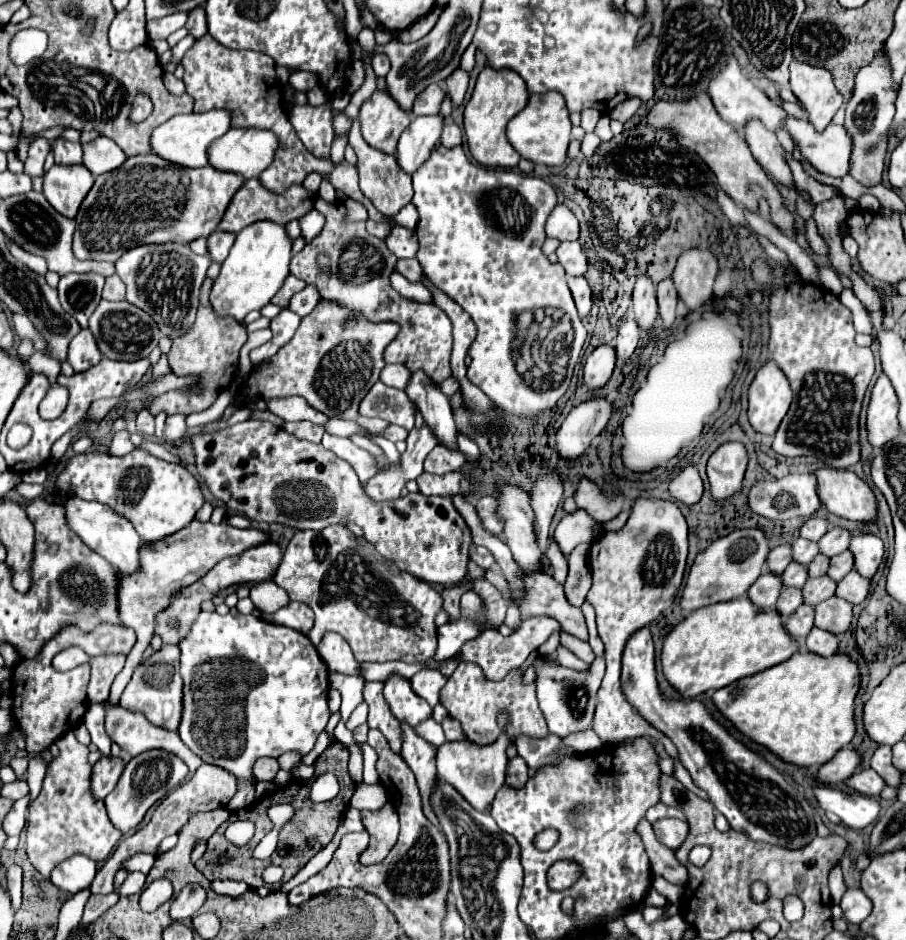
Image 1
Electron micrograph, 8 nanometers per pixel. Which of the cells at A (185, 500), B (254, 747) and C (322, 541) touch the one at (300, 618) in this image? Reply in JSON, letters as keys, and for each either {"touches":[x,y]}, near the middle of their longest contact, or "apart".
{"A":"apart","B":{"touches":[285,626]},"C":{"touches":[304,604]}}

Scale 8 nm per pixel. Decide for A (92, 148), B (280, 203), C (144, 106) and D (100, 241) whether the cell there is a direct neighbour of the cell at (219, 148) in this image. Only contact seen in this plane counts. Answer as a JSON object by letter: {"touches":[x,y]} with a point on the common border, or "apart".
{"A":"apart","B":{"touches":[251,177]},"C":"apart","D":{"touches":[226,171]}}

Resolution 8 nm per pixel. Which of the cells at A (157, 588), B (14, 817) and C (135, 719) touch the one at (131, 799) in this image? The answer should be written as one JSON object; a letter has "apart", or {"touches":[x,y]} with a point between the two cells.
{"A":"apart","B":"apart","C":{"touches":[167,750]}}

